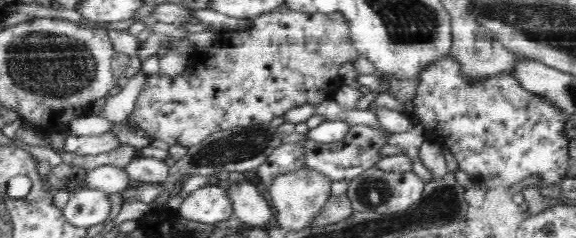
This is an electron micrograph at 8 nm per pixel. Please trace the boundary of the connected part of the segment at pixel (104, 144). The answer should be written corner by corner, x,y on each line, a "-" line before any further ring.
107,131
98,136
77,136
68,134
62,140
62,150
66,153
72,152
78,155
99,155
110,152
112,149
119,147
121,144
118,135

